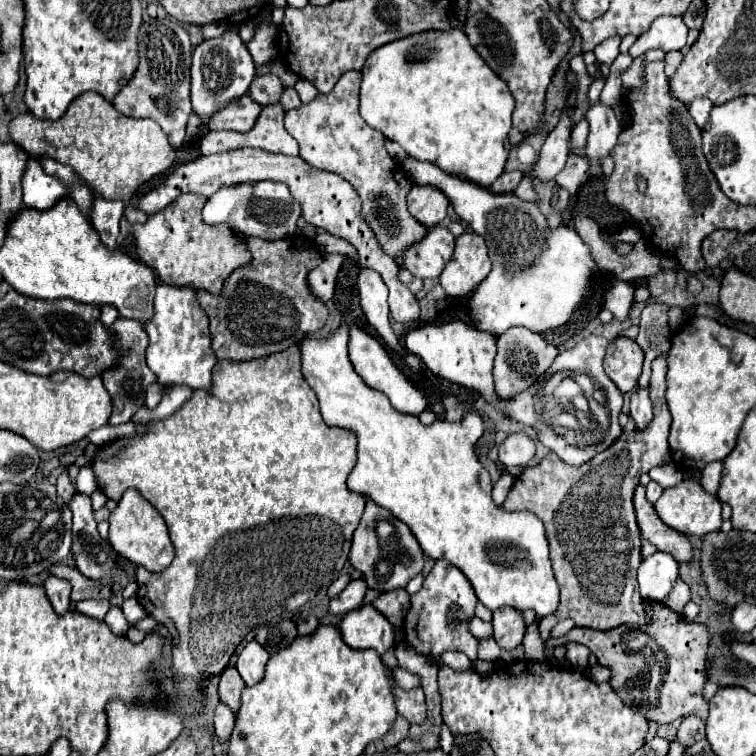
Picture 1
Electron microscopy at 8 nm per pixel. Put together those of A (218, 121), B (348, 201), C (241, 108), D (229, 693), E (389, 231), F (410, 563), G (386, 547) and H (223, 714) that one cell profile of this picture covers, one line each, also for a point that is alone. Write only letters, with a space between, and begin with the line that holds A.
A C
B
D
E
F G
H

